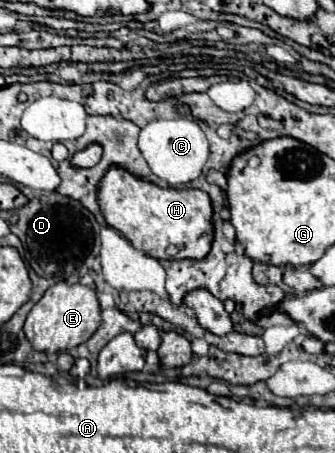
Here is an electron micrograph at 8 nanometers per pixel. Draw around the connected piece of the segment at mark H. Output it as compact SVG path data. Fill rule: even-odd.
M111 165L99 181L97 201L99 201L99 209L101 209L107 225L113 227L115 231L119 231L135 249L143 251L149 257L155 257L155 259L203 259L211 249L211 241L213 241L211 199L201 189L173 189L173 187L163 189L155 183L135 177L131 171L123 169L119 165ZM167 247L177 249L175 257L167 253Z

